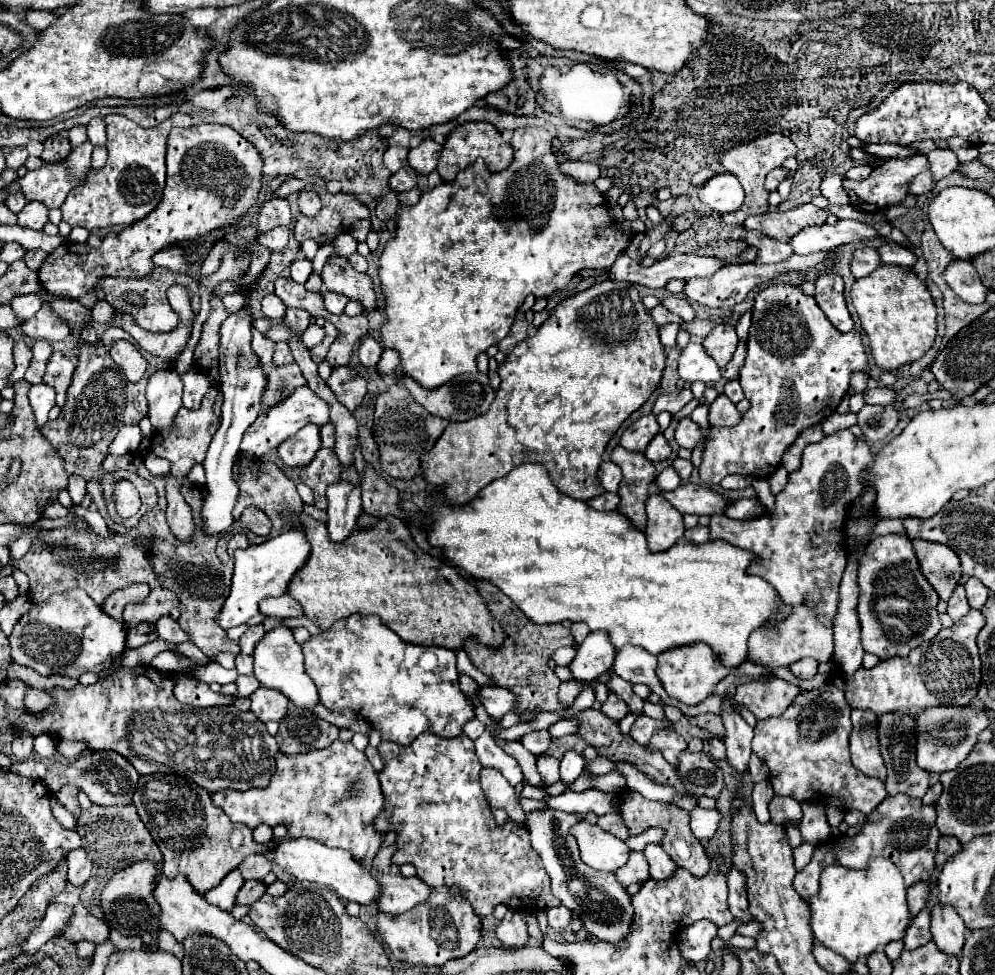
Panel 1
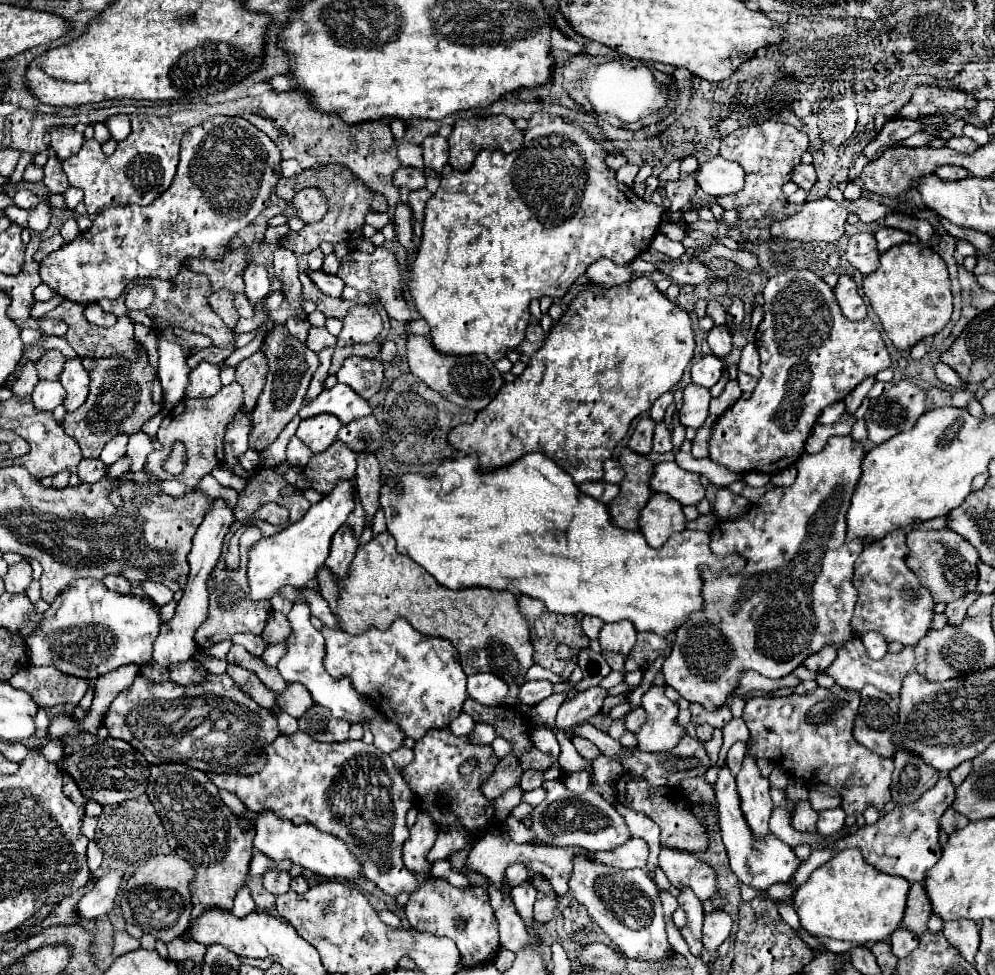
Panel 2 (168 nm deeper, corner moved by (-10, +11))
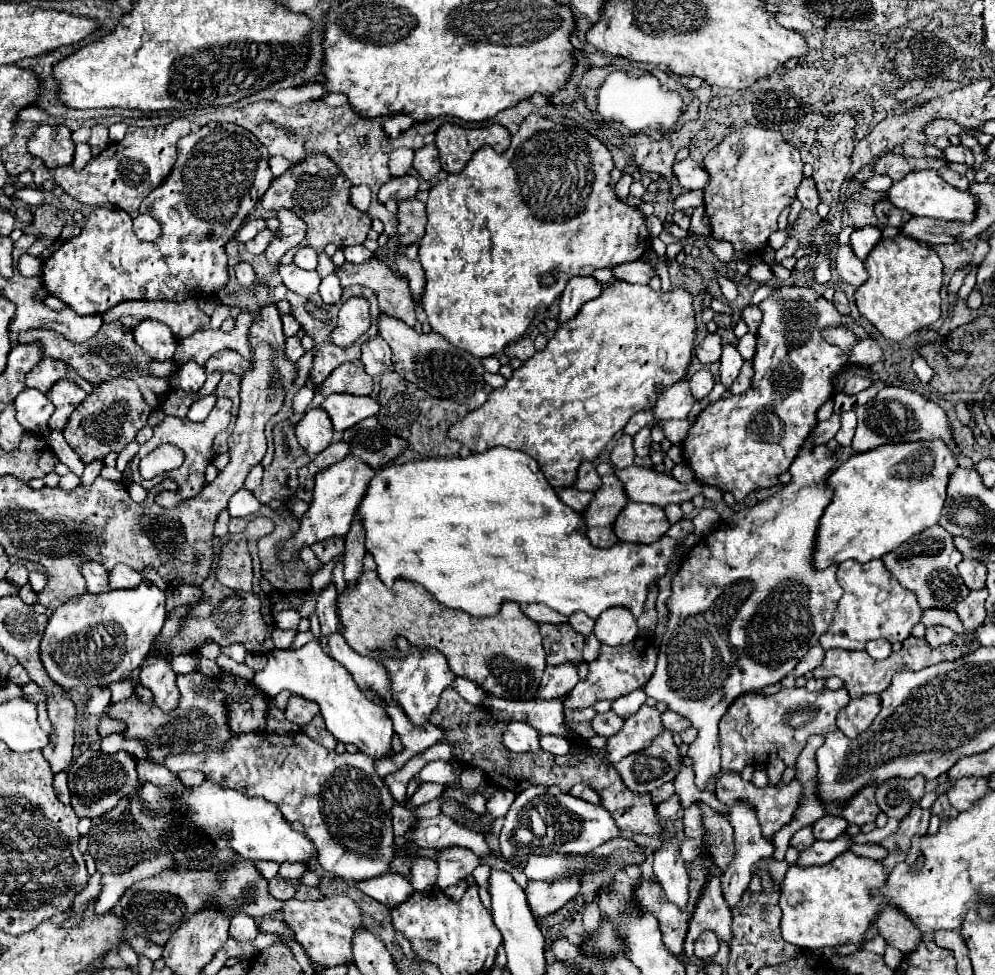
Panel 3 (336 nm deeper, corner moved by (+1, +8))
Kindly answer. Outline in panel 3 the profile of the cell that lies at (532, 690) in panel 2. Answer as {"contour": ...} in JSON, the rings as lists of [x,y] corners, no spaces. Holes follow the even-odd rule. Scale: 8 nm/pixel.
{"contour":[[[562,663],[556,667],[546,667],[544,679],[540,683],[540,689],[536,693],[538,699],[554,699],[554,697],[564,697],[576,683],[580,681],[578,675],[578,665],[574,663]]]}

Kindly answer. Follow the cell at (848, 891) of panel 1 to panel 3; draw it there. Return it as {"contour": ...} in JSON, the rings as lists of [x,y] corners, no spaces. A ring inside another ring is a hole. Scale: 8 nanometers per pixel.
{"contour":[[[846,851],[826,865],[798,867],[792,865],[780,883],[780,933],[784,941],[802,949],[822,949],[848,943],[860,943],[872,919],[884,907],[884,897],[872,897],[870,889],[882,887],[886,871],[882,863],[858,857]]]}

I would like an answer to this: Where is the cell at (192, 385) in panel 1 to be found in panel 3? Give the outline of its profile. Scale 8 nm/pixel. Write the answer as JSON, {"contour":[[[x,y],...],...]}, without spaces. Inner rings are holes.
{"contour":[[[184,363],[178,367],[180,389],[188,393],[196,393],[204,385],[204,381],[206,381],[206,371],[198,363]]]}

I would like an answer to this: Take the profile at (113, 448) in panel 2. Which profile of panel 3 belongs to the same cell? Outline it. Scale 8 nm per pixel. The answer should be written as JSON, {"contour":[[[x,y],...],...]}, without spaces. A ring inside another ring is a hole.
{"contour":[[[100,461],[86,465],[84,475],[80,477],[80,483],[82,483],[82,485],[92,485],[92,481],[94,481],[94,479],[100,475],[100,469],[102,469],[102,463],[100,463]]]}

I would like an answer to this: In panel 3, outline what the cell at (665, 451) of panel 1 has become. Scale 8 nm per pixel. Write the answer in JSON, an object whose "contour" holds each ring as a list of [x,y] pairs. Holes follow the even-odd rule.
{"contour":[[[644,427],[640,429],[636,435],[634,435],[634,451],[638,457],[646,457],[650,453],[650,427]]]}

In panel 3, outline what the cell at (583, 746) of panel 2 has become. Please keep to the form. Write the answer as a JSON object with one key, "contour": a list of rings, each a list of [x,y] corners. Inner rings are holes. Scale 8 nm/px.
{"contour":[[[542,735],[540,737],[540,747],[552,755],[566,755],[568,753],[568,743],[562,737],[556,735]]]}

